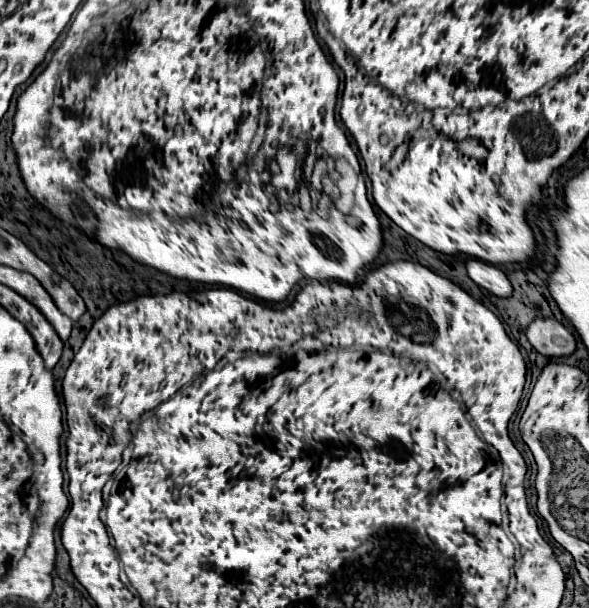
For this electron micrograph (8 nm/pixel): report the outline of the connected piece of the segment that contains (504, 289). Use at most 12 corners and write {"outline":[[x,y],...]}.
{"outline":[[469,259],[467,275],[497,297],[513,287],[497,267]]}

